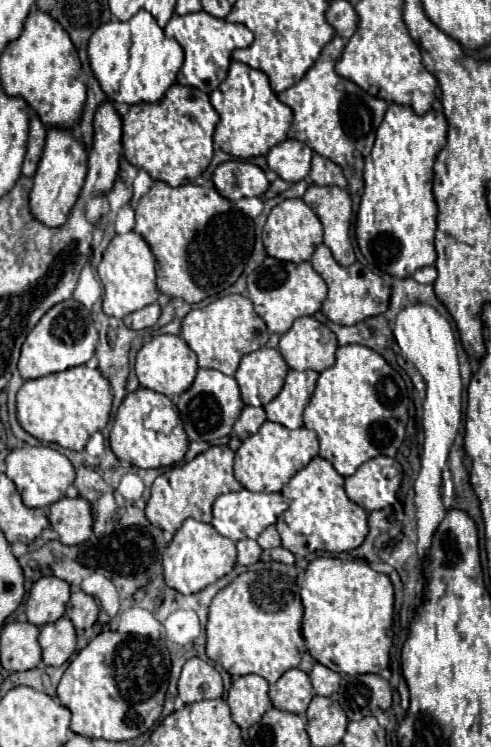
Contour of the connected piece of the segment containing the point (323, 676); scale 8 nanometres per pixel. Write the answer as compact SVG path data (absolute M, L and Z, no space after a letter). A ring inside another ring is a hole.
M315 663L309 677L311 677L311 683L313 683L315 695L331 697L335 691L339 691L339 673L331 671L329 667L325 667L321 663Z

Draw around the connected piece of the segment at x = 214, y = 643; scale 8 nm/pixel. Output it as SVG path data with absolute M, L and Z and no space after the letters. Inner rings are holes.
M247 571L221 589L209 605L207 657L235 675L257 673L275 683L287 669L299 667L305 649L301 633L303 605L295 579L279 571Z

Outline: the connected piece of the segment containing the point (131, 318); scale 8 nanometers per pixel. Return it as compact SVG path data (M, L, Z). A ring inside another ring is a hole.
M153 303L153 305L147 305L147 307L139 309L139 311L129 313L129 315L127 315L123 321L125 321L125 325L127 325L129 329L141 331L141 329L153 327L153 325L157 323L159 315L161 315L161 307L159 307L157 303Z

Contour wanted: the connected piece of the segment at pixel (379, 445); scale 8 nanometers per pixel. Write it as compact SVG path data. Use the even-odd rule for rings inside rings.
M343 345L337 347L335 357L335 365L319 375L303 421L319 437L319 457L327 459L339 475L347 477L361 463L377 455L395 457L405 439L409 397L403 377L373 349Z

